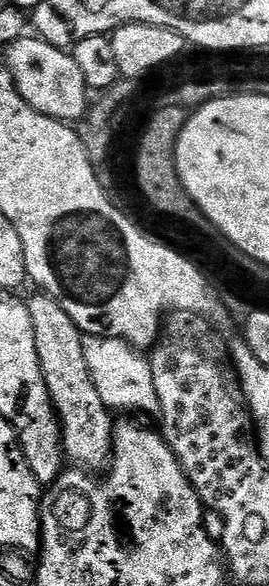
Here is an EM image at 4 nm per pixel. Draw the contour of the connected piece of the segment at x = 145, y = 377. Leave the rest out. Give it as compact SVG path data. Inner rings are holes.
M85 335L82 343L93 382L106 407L112 412L124 410L126 412L154 411L154 413L160 408L150 361L143 353L136 351L135 347L118 338L98 338L94 335Z

